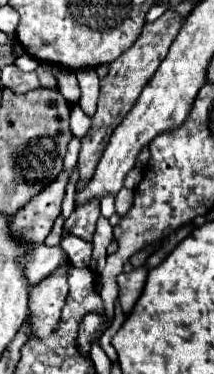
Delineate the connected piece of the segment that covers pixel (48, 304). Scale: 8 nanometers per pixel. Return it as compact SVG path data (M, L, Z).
M62 263L30 291L28 305L30 337L46 339L56 329L66 295L68 295L68 263Z

